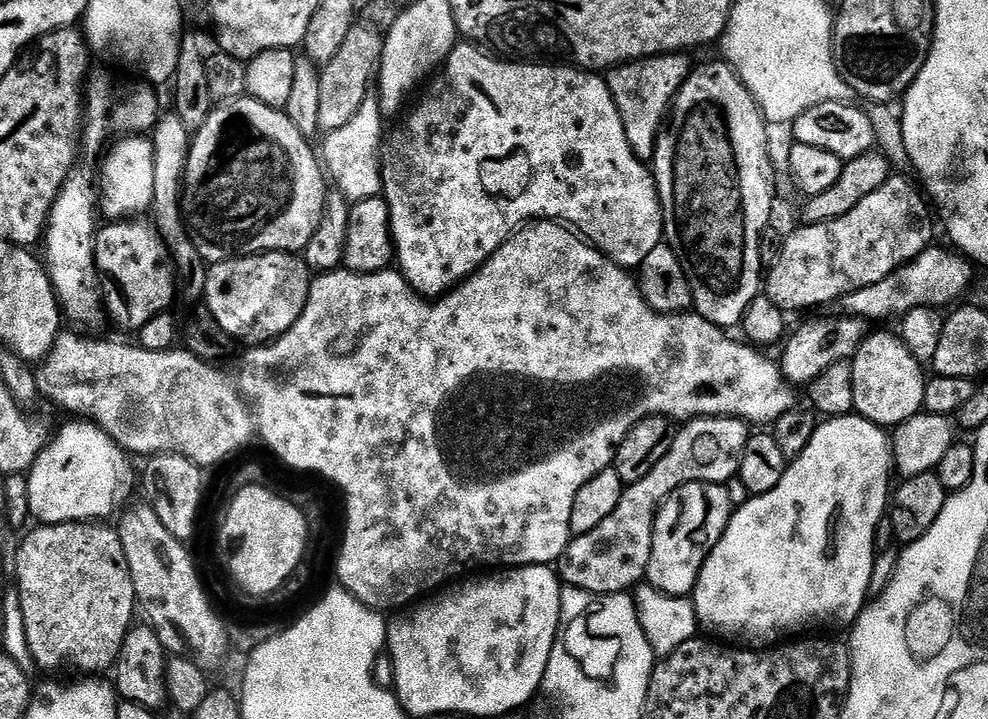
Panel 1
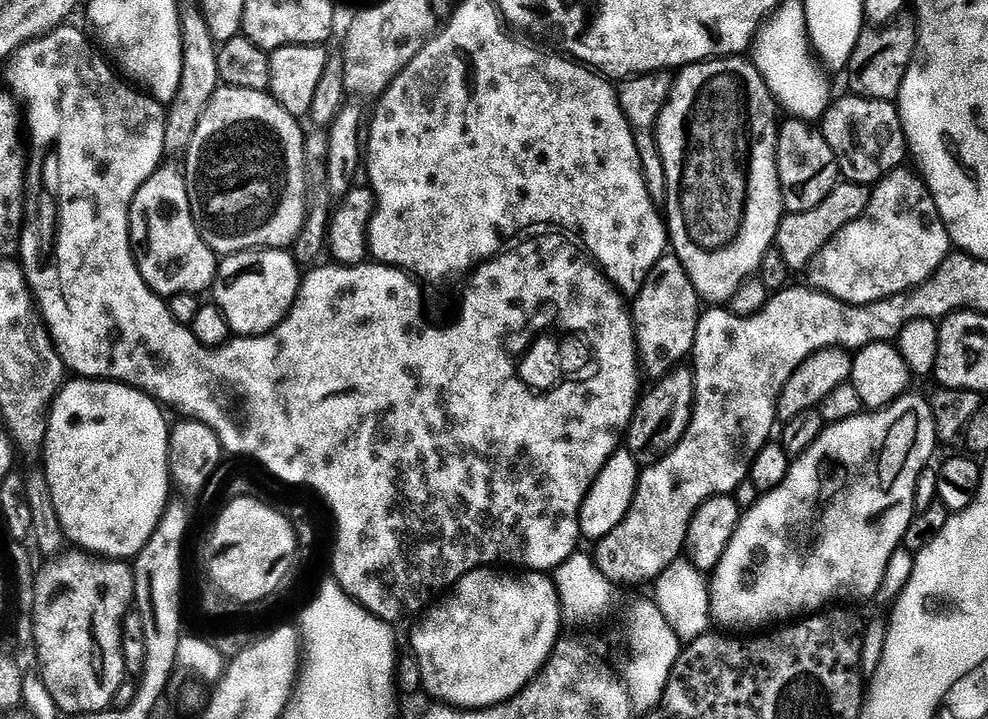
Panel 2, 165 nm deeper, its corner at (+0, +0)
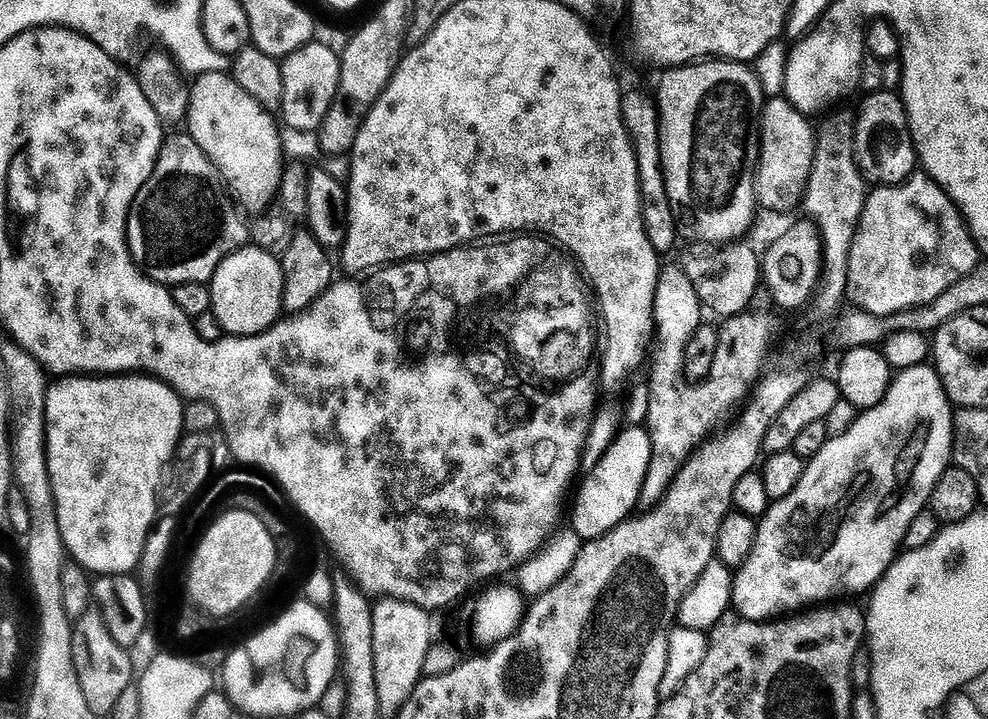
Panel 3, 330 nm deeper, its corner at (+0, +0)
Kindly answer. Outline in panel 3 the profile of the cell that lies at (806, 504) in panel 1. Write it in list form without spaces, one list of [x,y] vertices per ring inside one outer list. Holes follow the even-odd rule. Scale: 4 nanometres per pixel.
[[[919,364],[917,368],[903,369],[893,379],[886,398],[882,398],[882,402],[878,406],[861,411],[856,417],[854,426],[850,426],[850,430],[846,430],[846,434],[831,437],[826,442],[826,446],[822,446],[822,454],[807,461],[802,474],[802,482],[798,482],[798,486],[794,486],[790,495],[775,501],[768,511],[759,517],[756,525],[756,541],[732,581],[731,607],[746,620],[771,622],[785,614],[799,613],[809,606],[820,606],[825,602],[839,601],[841,598],[852,598],[855,592],[866,591],[865,593],[867,593],[869,590],[875,589],[884,573],[892,565],[892,561],[901,551],[906,530],[910,530],[910,522],[914,522],[914,518],[918,518],[918,514],[928,508],[928,500],[932,497],[934,486],[938,486],[938,478],[942,478],[942,474],[950,467],[953,415],[953,405],[944,392],[940,375],[936,373],[935,367]]]

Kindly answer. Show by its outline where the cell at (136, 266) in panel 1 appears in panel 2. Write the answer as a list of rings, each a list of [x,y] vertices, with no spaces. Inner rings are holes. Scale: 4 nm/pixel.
[[[169,162],[161,163],[156,173],[138,190],[130,214],[140,216],[140,208],[148,215],[140,216],[147,225],[143,235],[148,239],[144,244],[144,257],[139,257],[140,273],[157,296],[171,298],[176,295],[203,294],[216,283],[214,269],[218,257],[214,249],[204,240],[200,225],[192,215],[192,203],[188,183],[183,171]]]

